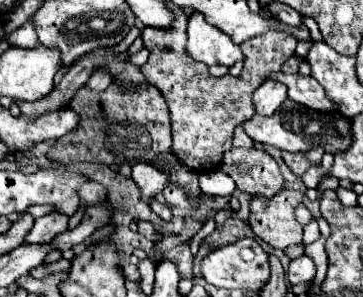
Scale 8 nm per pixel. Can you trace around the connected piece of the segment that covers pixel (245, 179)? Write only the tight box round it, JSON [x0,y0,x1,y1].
[220,147,284,197]

